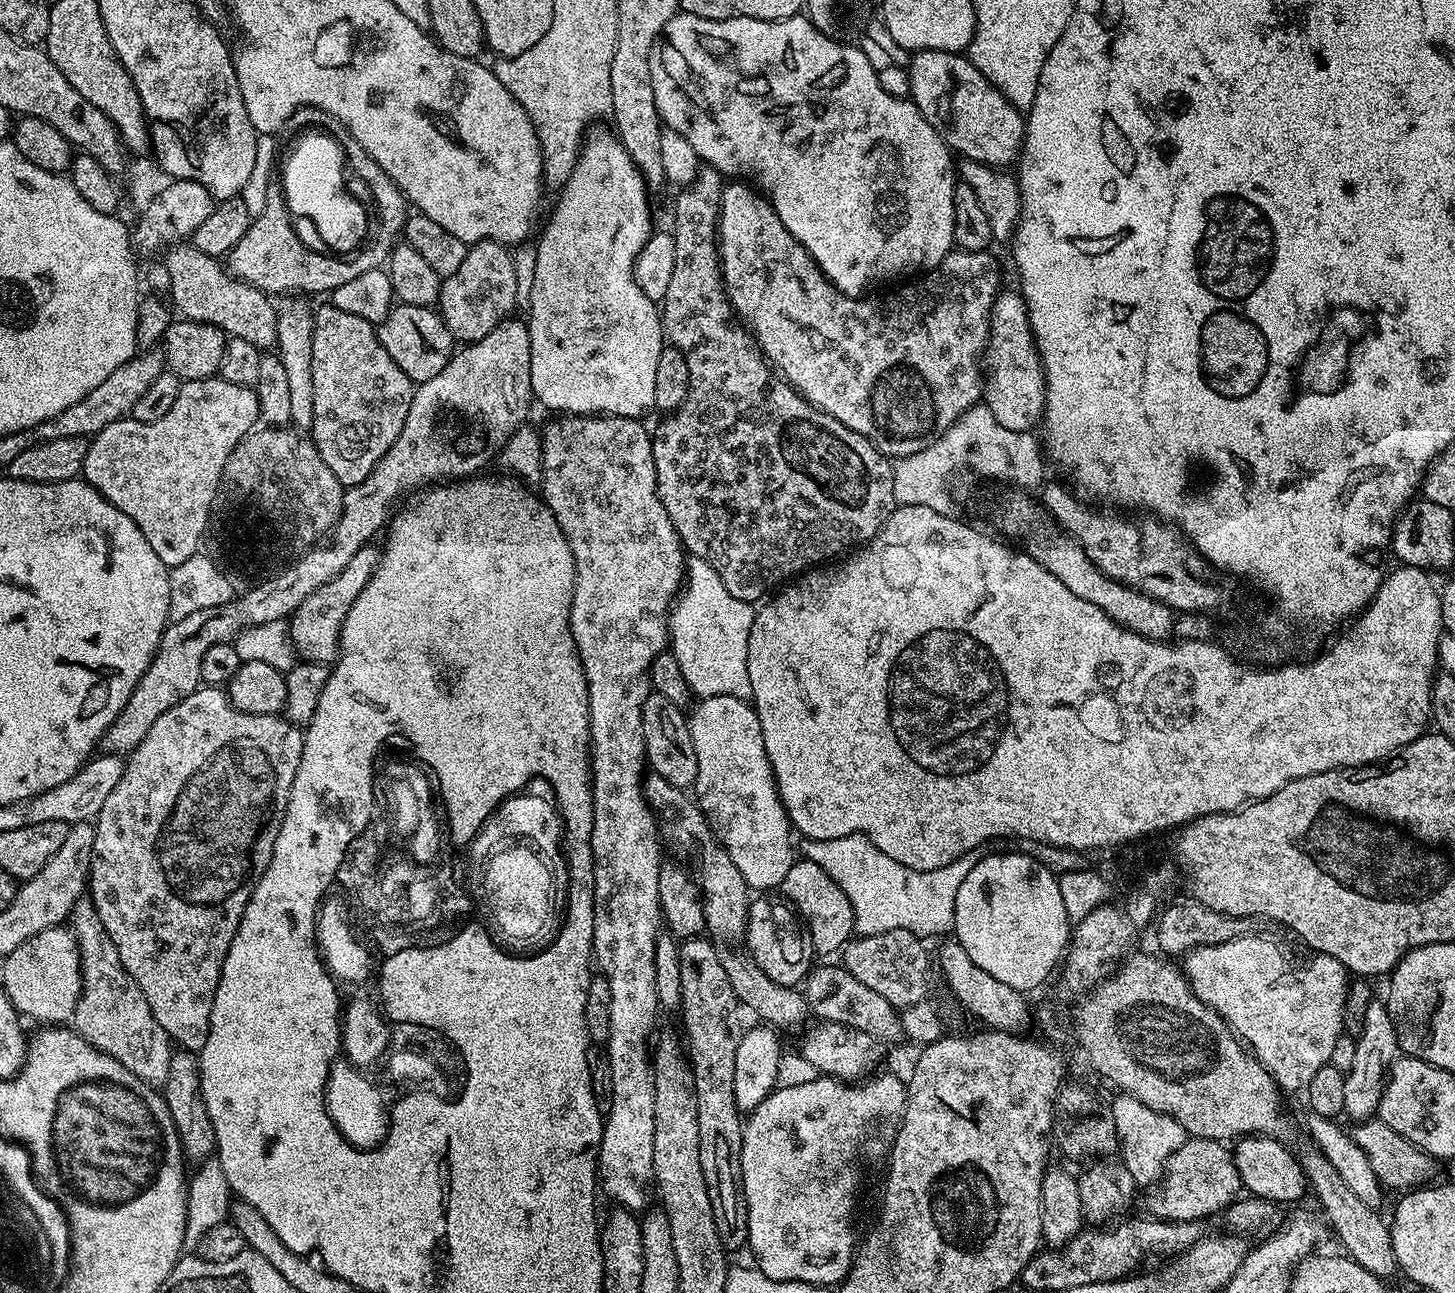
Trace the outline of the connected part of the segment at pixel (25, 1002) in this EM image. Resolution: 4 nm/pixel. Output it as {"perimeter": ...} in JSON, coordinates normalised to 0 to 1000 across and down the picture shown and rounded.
{"perimeter":[[[39,716],[23,722],[23,725],[15,729],[12,735],[10,735],[3,742],[1,749],[3,749],[1,763],[11,782],[19,788],[20,786],[22,789],[28,789],[27,791],[30,794],[44,794],[52,787],[52,776],[55,774],[56,753],[55,753],[55,732],[49,717]]]}

